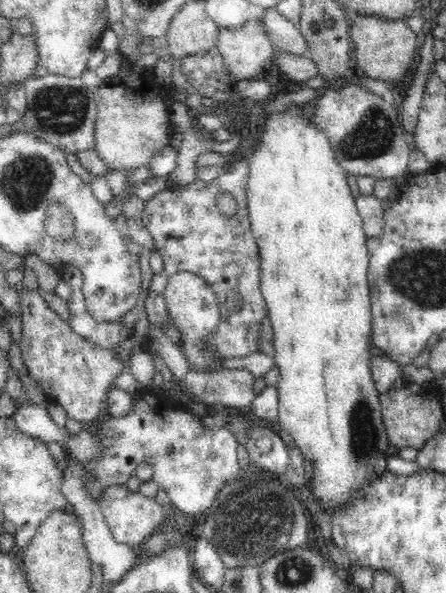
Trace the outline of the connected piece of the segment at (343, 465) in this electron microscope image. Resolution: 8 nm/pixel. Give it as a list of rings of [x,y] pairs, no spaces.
[[[291,104],[289,108],[285,111],[276,112],[275,114],[269,115],[269,118],[265,120],[265,127],[263,129],[263,133],[261,133],[261,139],[259,139],[259,145],[257,145],[257,149],[247,157],[249,161],[250,172],[248,175],[248,185],[247,185],[247,207],[249,212],[249,219],[250,219],[250,226],[251,230],[253,231],[255,241],[257,241],[258,246],[258,255],[259,255],[259,262],[260,262],[260,273],[259,273],[259,282],[261,284],[261,291],[262,296],[266,302],[266,309],[268,310],[268,319],[275,329],[275,351],[277,351],[277,355],[275,355],[275,365],[277,365],[277,370],[279,372],[278,383],[276,386],[277,395],[278,395],[278,427],[279,430],[287,437],[287,439],[295,439],[293,442],[295,445],[299,447],[301,451],[303,451],[302,455],[307,457],[309,461],[313,461],[315,463],[315,471],[313,471],[313,495],[319,499],[319,505],[323,507],[323,511],[325,513],[341,513],[341,511],[345,511],[347,507],[351,508],[351,501],[353,501],[353,497],[355,497],[355,493],[359,492],[352,492],[354,489],[359,489],[361,485],[366,485],[369,479],[376,480],[378,475],[381,475],[383,471],[385,471],[385,475],[389,473],[387,469],[387,451],[385,449],[389,449],[389,440],[387,429],[385,429],[383,416],[381,413],[381,404],[379,400],[379,395],[381,389],[376,386],[376,383],[373,382],[373,373],[371,368],[371,357],[374,354],[374,349],[371,345],[371,337],[372,337],[372,295],[370,293],[370,287],[368,282],[368,267],[369,267],[369,253],[368,248],[366,247],[366,242],[368,241],[367,235],[364,233],[363,222],[361,216],[359,215],[355,197],[351,194],[351,187],[349,187],[349,183],[347,182],[348,173],[341,168],[341,165],[337,163],[337,160],[334,159],[333,151],[330,151],[330,145],[328,141],[326,141],[325,135],[321,131],[318,131],[317,128],[313,127],[313,122],[311,122],[311,112],[308,110],[308,106],[302,104]]]

